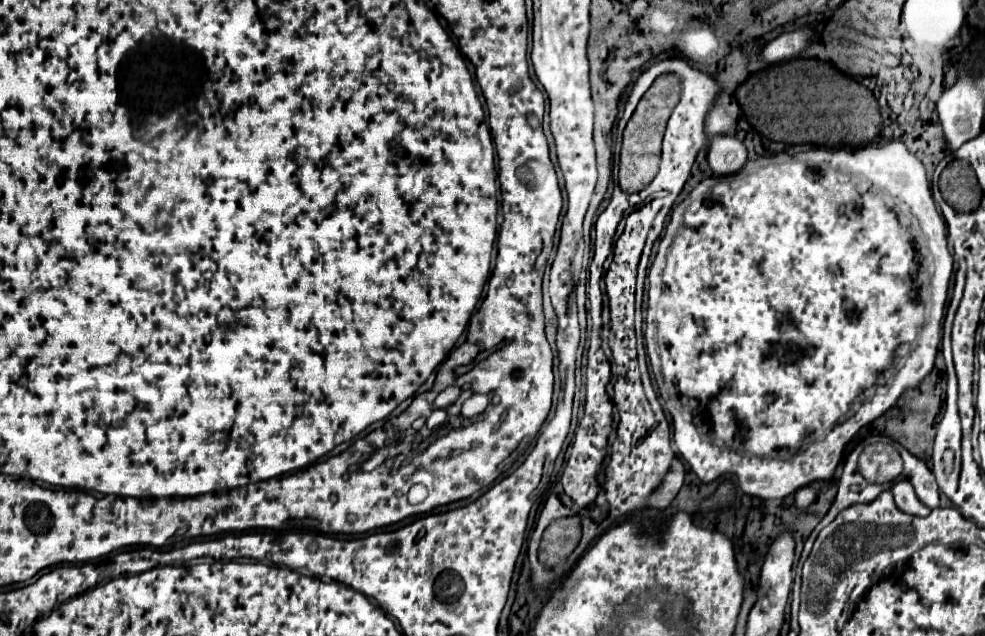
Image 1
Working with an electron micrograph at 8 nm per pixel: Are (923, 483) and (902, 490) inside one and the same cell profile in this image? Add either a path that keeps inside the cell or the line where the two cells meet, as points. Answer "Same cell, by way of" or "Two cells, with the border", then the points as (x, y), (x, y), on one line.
Two cells, with the border (902, 477), (906, 478), (910, 483), (912, 483), (913, 490), (915, 490), (917, 498), (931, 510)

